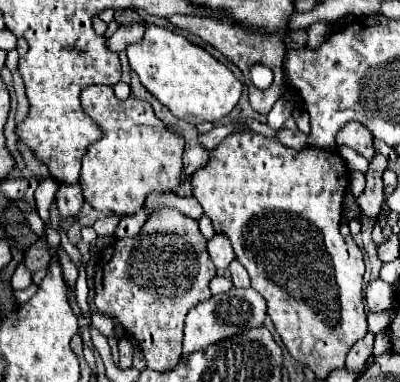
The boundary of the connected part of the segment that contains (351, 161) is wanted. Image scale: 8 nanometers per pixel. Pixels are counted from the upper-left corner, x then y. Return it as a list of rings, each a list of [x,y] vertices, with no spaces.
[[[338,147],[338,153],[344,157],[346,165],[352,169],[352,171],[366,171],[368,169],[368,159],[364,159],[362,155],[358,155],[356,151],[352,151],[350,147]]]

